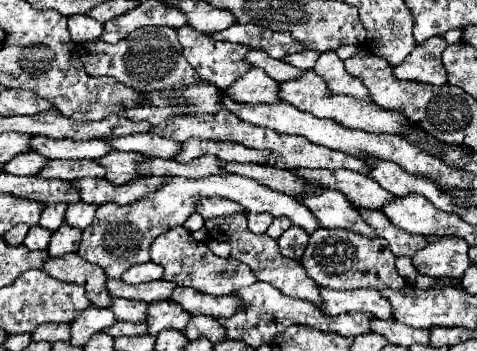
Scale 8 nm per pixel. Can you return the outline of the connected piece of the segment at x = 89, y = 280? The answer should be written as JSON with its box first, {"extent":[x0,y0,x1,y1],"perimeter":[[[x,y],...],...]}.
{"extent":[45,254,111,308],"perimeter":[[[65,254],[61,258],[51,258],[45,262],[45,272],[49,272],[53,278],[63,282],[77,282],[87,288],[89,300],[97,308],[109,308],[111,296],[105,288],[105,272],[103,268],[97,268],[95,264],[89,264],[81,260],[79,254]]]}

